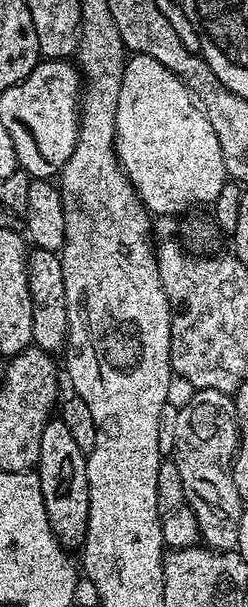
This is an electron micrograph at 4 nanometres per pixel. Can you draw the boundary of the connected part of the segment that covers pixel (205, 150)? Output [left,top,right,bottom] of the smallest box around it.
[115,55,227,216]

